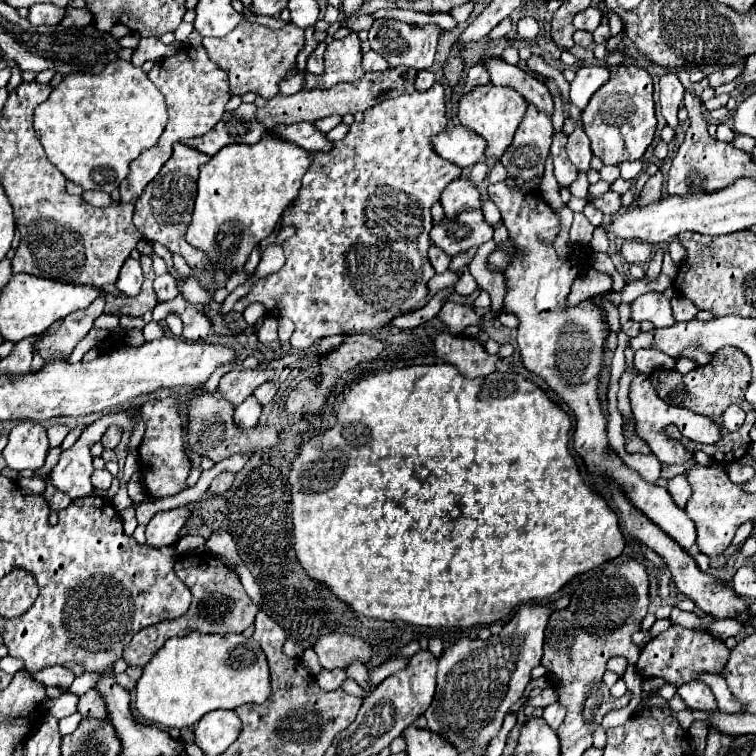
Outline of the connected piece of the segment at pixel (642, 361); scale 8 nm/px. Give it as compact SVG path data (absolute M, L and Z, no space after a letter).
M639 349L633 359L635 369L647 375L655 369L675 369L675 363L677 363L675 357L669 357L657 349Z

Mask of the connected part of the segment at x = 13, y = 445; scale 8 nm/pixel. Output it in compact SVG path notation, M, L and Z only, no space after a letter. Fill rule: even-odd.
M31 421L17 423L9 433L7 447L3 449L7 467L15 471L41 469L47 453L49 453L49 441L45 427L41 423L31 423Z

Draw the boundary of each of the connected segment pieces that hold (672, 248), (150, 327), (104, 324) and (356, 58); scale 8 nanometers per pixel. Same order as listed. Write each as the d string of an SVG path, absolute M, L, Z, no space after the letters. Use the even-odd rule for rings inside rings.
M673 239L673 241L669 243L669 255L671 255L671 259L673 259L677 265L685 259L685 247L679 243L679 239Z
M149 321L149 323L143 327L143 337L145 337L145 341L151 341L151 339L157 339L157 337L163 337L163 335L165 335L165 331L163 331L163 327L161 327L159 323Z
M102 314L97 318L97 320L95 320L94 326L105 329L107 331L112 331L113 329L119 327L119 316Z
M357 33L331 41L325 49L325 73L305 73L305 89L329 89L341 81L355 81L365 75L361 67L361 41Z

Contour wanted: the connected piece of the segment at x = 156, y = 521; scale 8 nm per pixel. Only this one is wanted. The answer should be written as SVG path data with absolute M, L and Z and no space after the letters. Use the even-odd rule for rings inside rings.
M177 507L171 511L157 513L147 525L147 545L151 547L173 545L177 539L177 533L181 531L181 527L187 523L189 517L191 513L187 507Z

